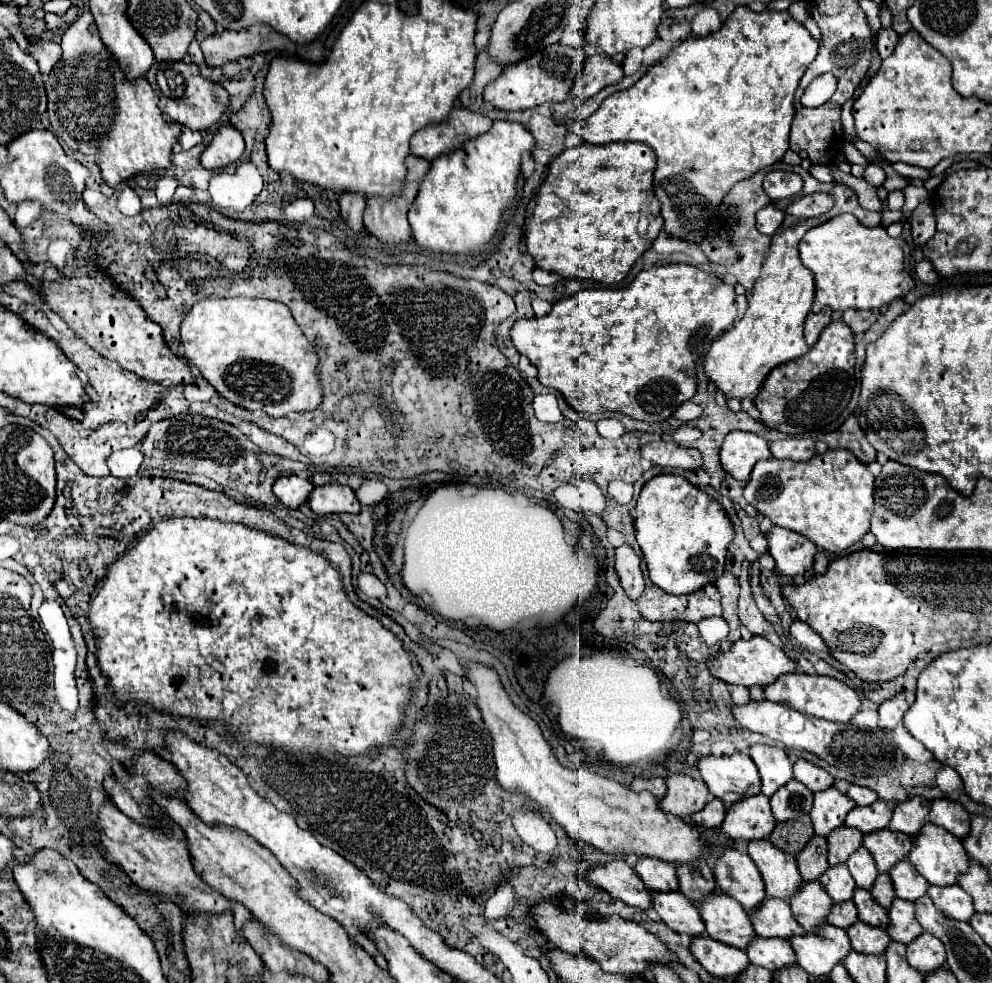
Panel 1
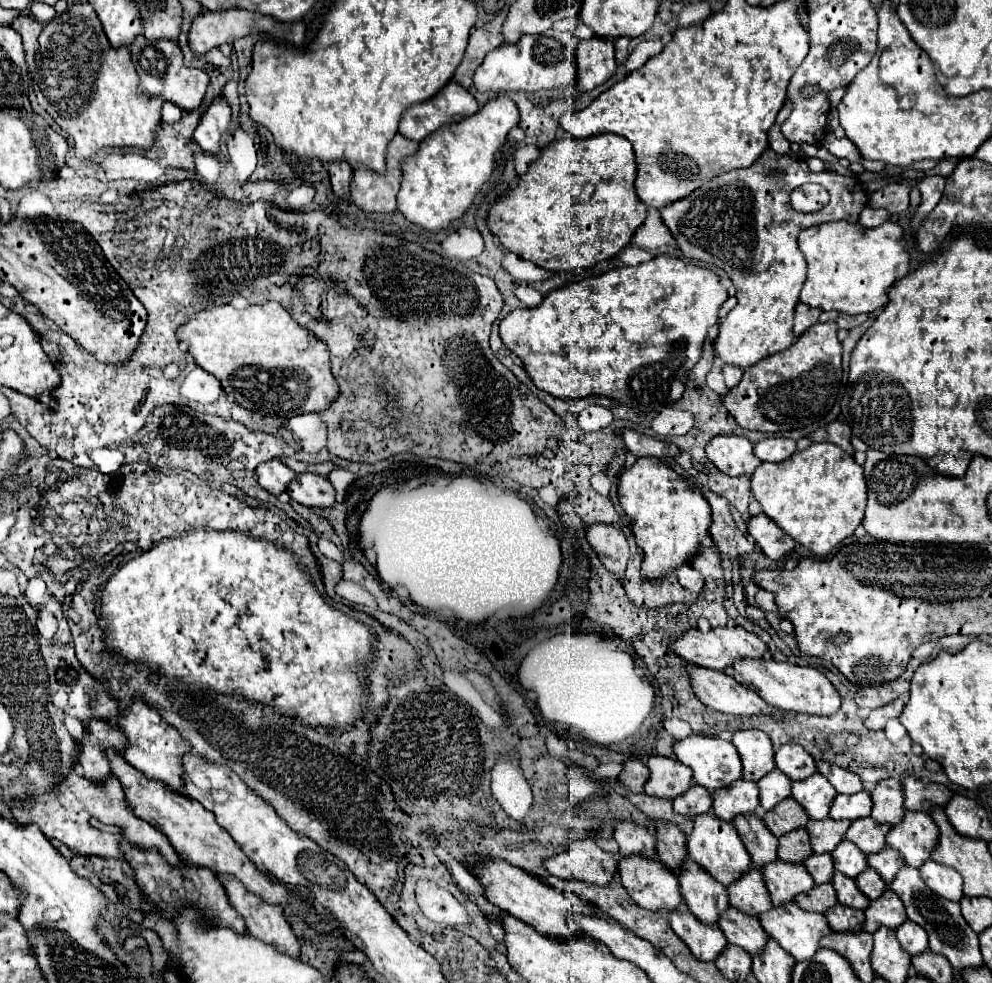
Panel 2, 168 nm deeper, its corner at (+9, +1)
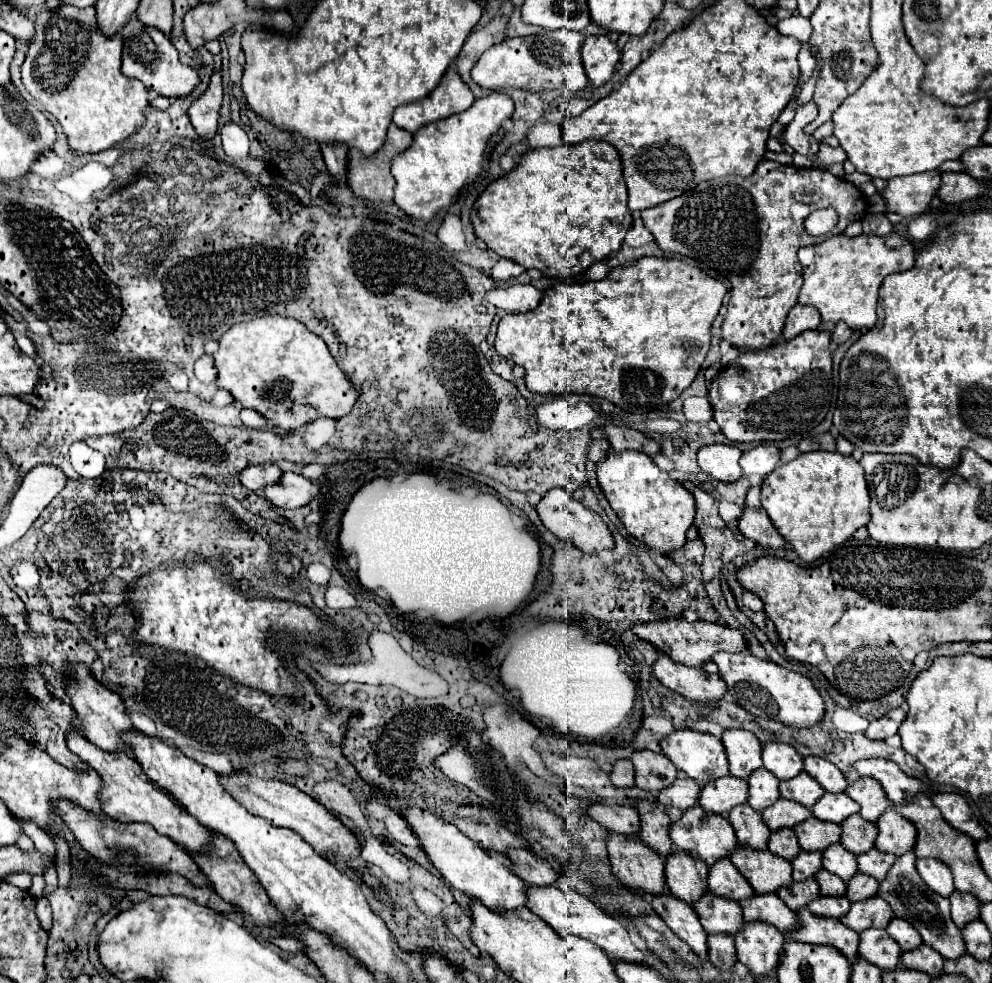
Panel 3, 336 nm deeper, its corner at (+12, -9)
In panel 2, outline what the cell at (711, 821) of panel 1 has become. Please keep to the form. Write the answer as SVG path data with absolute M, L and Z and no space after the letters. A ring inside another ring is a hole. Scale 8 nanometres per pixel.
M691 786L691 790L687 790L687 794L679 794L679 798L675 798L673 808L675 812L683 814L683 816L697 816L697 814L705 814L711 810L711 794L707 790L703 790L703 786Z

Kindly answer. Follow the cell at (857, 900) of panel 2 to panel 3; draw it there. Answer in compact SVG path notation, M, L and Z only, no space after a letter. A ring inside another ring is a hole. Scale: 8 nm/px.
M820 870L820 874L816 876L818 884L820 884L820 892L824 896L832 896L832 898L840 898L846 894L846 882L842 882L838 876L828 874L826 870Z

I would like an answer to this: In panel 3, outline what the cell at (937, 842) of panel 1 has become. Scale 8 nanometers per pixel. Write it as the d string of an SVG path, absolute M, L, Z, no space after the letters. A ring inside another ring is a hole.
M896 810L884 812L884 816L880 816L876 826L878 826L876 848L880 852L904 856L906 852L914 850L918 830L908 818L900 816L900 812L896 812Z

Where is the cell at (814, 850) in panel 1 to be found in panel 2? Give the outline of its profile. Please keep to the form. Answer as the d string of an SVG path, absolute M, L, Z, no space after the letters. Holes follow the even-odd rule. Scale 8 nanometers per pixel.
M805 828L791 830L791 834L783 834L783 838L779 838L777 854L785 862L803 862L811 852L813 850Z

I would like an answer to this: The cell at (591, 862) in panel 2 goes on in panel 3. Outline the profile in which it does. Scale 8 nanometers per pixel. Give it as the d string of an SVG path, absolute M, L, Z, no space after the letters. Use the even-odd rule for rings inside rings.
M510 848L508 858L512 862L512 872L528 884L550 886L560 878L560 872L546 858L540 860L526 848Z

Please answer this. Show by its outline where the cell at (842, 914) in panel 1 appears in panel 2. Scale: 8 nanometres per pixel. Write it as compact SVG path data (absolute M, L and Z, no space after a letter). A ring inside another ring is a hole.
M817 884L815 890L807 892L807 894L797 894L795 902L809 912L825 912L827 908L837 904L837 896L831 884Z

